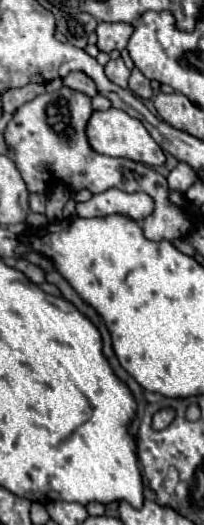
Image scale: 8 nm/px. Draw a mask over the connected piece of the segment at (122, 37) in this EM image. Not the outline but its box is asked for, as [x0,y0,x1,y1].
[97,22,133,52]

